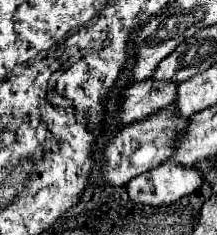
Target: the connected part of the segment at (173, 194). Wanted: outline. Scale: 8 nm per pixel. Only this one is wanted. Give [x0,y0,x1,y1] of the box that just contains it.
[127,162,201,206]

